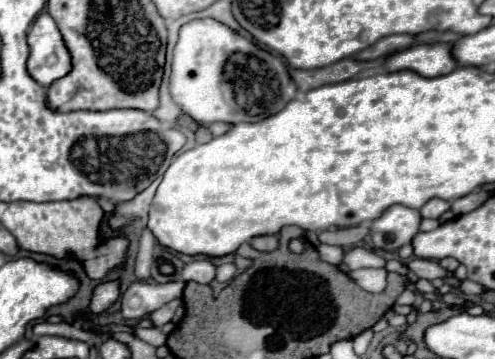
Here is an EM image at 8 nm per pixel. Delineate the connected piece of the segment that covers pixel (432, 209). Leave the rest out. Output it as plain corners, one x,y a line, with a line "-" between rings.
431,199
427,201
419,211
423,217
429,217
429,219
439,219
445,211
449,211
451,203
449,201
443,201
443,199

